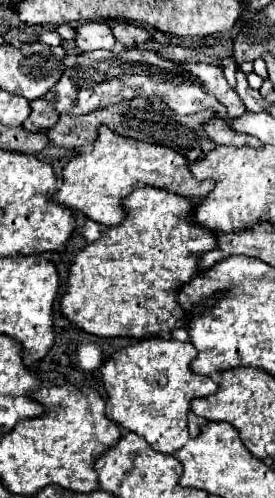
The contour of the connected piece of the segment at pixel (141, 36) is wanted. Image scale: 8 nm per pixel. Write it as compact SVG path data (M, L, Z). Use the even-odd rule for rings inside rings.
M113 22L111 30L113 30L115 38L121 44L125 44L127 48L135 48L135 46L139 46L151 38L151 34L145 28L135 26L135 24L127 24L127 22Z

